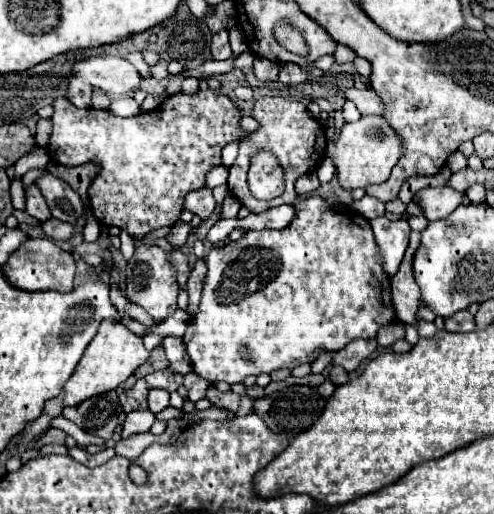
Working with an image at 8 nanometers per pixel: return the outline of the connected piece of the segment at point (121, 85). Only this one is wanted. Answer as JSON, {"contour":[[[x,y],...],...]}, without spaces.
{"contour":[[[92,56],[80,60],[72,68],[68,84],[68,100],[78,108],[90,106],[92,88],[100,88],[110,96],[128,96],[140,90],[142,76],[122,56]]]}

